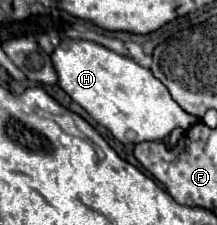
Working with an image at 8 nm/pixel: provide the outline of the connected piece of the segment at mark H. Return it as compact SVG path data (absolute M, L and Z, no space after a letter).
M65 39L53 51L51 59L59 75L59 85L123 144L163 141L175 127L187 131L191 123L199 123L199 117L183 111L167 87L147 67L99 43Z

